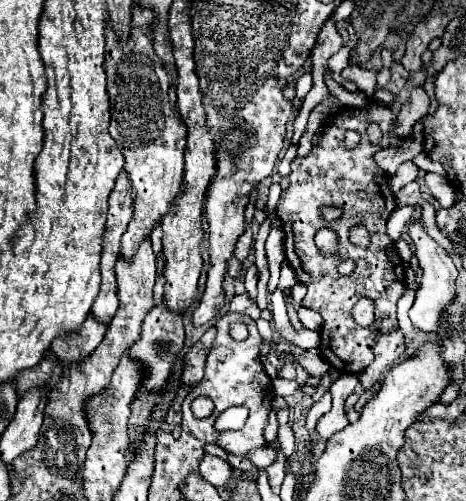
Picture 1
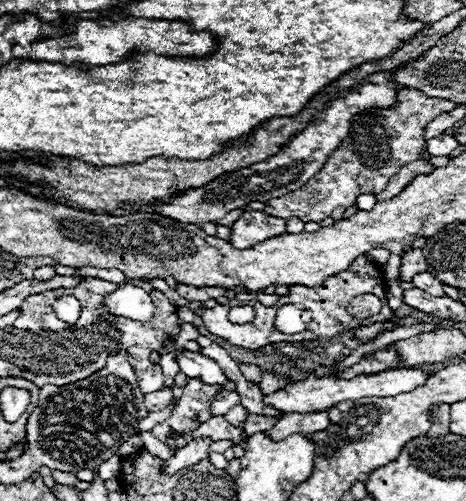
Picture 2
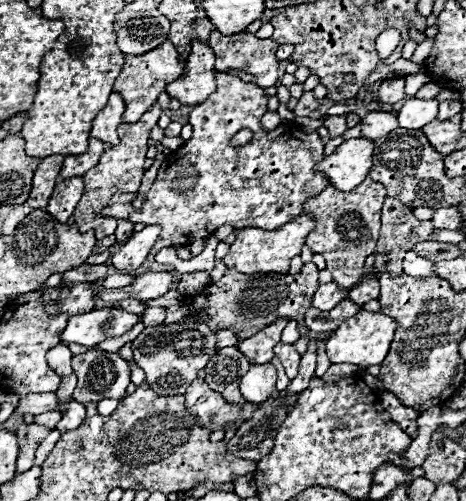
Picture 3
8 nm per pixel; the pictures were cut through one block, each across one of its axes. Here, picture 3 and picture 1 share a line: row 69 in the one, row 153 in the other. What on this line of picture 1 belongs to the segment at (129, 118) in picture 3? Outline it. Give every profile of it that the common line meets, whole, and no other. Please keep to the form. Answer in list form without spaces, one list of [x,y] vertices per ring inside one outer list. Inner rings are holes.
[[[132,10],[132,32],[128,44],[120,44],[116,34],[106,28],[106,78],[110,94],[110,136],[126,158],[126,172],[134,188],[134,218],[122,238],[124,260],[132,262],[140,244],[152,236],[156,224],[168,214],[168,208],[176,200],[182,188],[184,176],[184,150],[186,128],[184,122],[174,116],[168,100],[168,88],[172,80],[164,76],[164,68],[152,52],[152,40],[148,40],[148,12]]]

